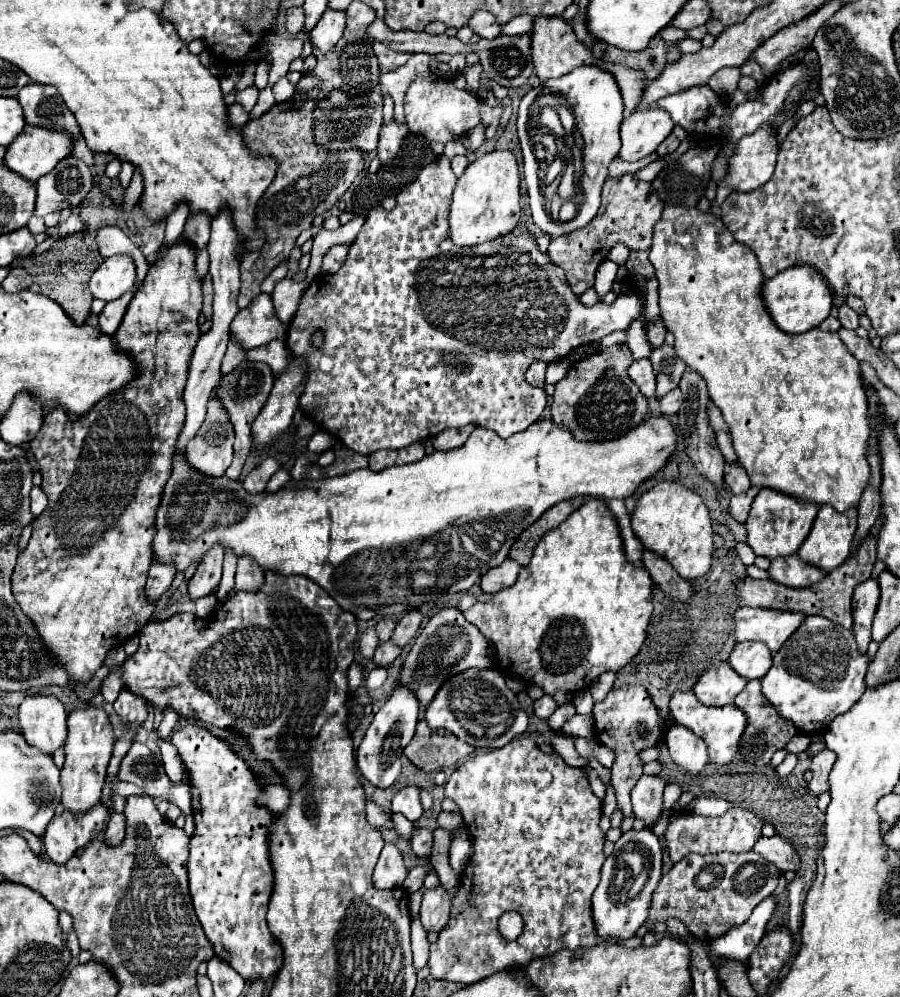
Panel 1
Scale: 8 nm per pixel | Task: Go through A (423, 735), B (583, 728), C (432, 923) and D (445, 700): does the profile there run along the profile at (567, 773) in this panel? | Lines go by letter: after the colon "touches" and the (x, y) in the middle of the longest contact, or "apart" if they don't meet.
A: touches (466, 757)
B: apart
C: touches (448, 917)
D: touches (496, 748)

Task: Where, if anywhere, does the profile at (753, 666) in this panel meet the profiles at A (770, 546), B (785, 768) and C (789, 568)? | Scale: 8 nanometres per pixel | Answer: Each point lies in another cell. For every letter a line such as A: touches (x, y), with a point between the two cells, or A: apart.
A: apart
B: apart
C: apart

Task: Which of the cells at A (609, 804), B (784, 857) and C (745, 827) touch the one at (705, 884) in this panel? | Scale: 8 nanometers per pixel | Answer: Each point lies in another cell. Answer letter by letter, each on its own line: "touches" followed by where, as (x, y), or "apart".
A: apart
B: touches (767, 860)
C: touches (713, 853)

